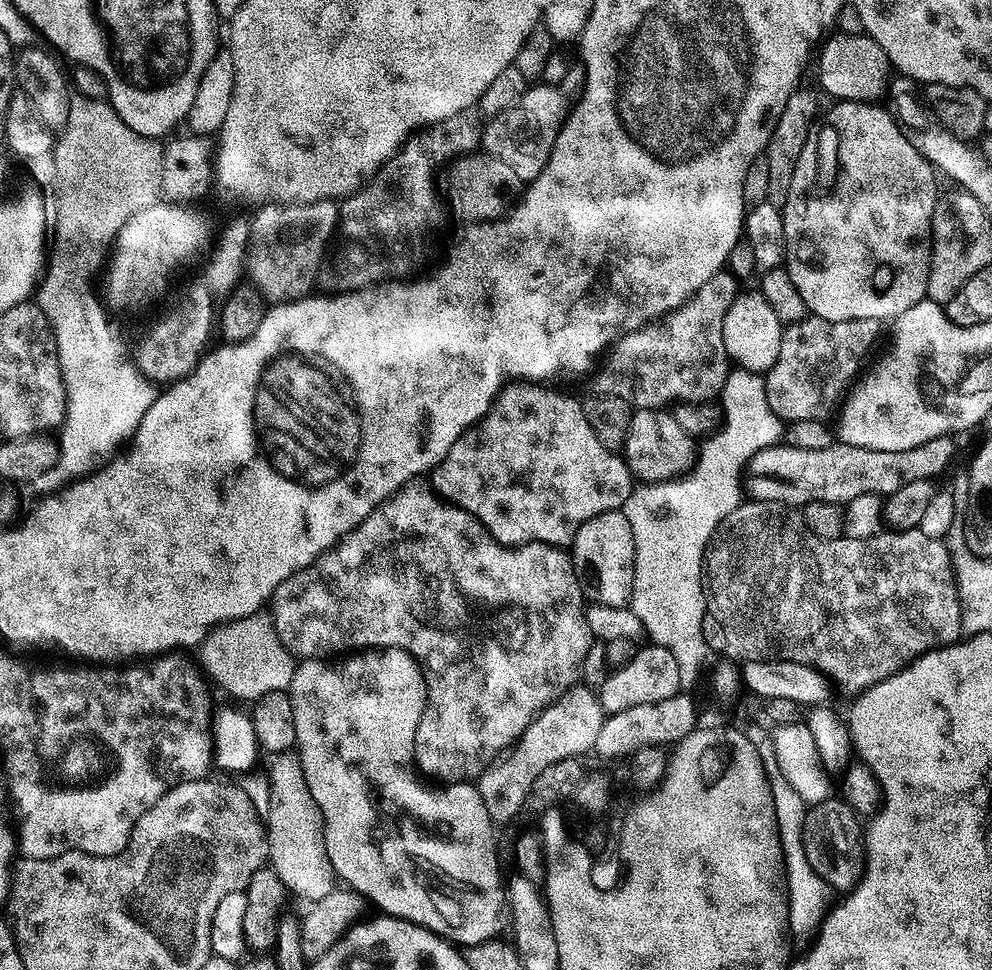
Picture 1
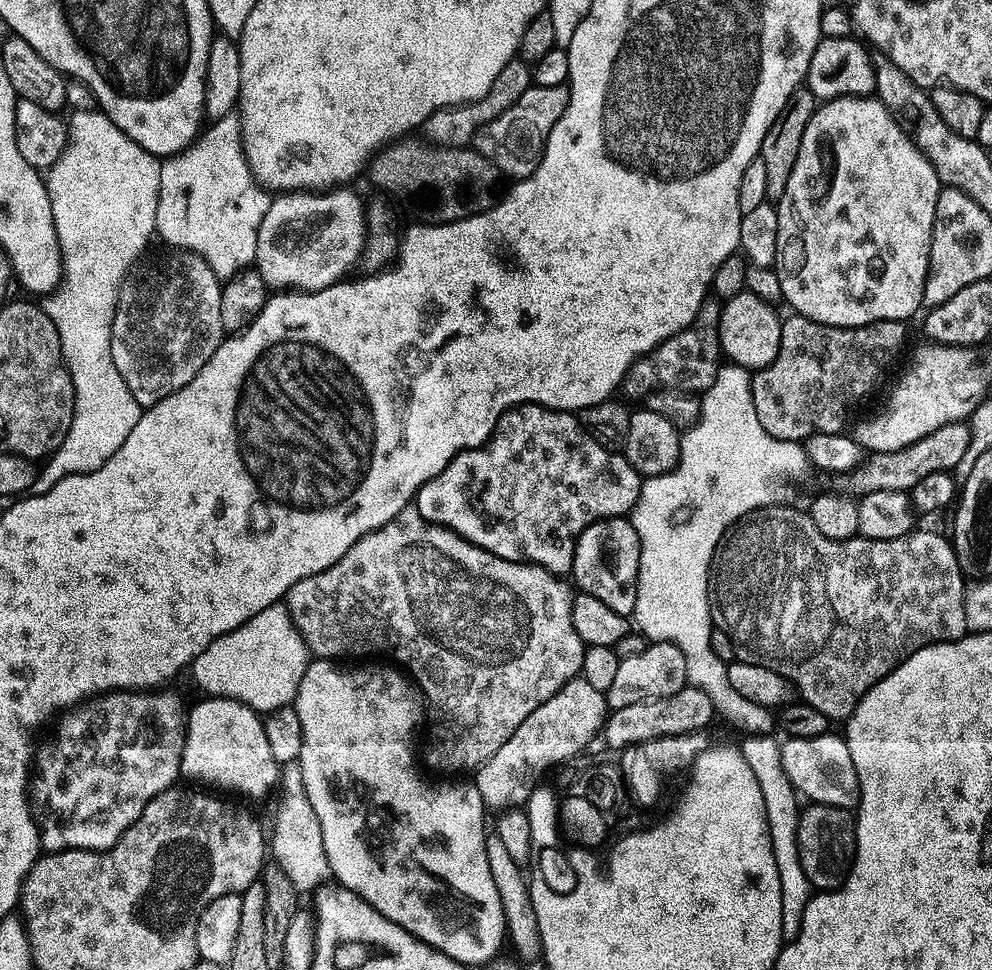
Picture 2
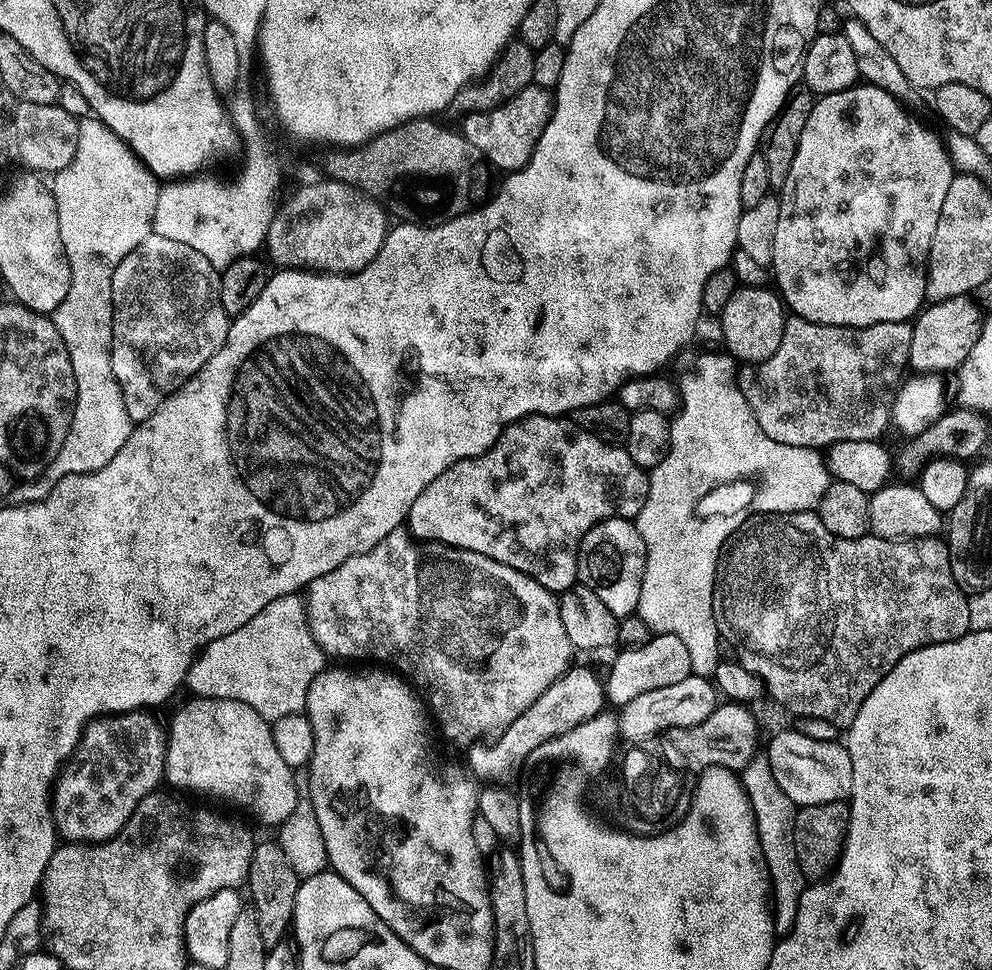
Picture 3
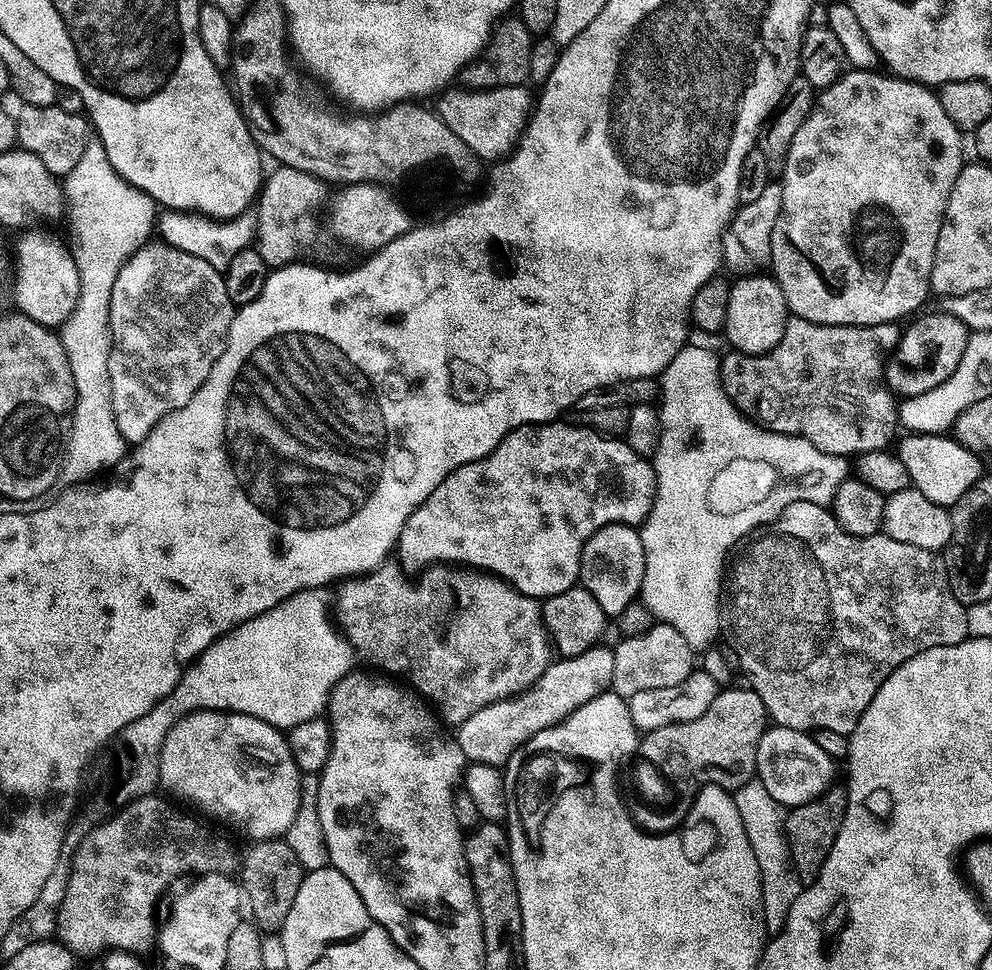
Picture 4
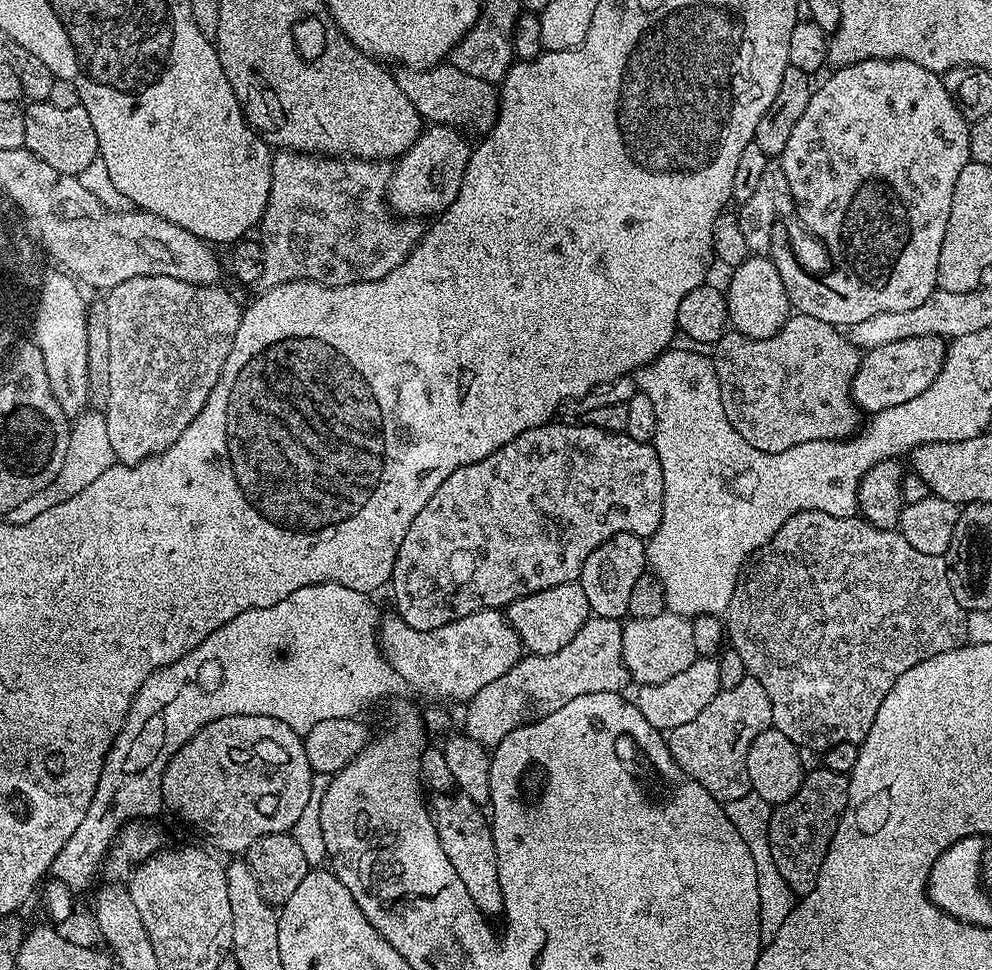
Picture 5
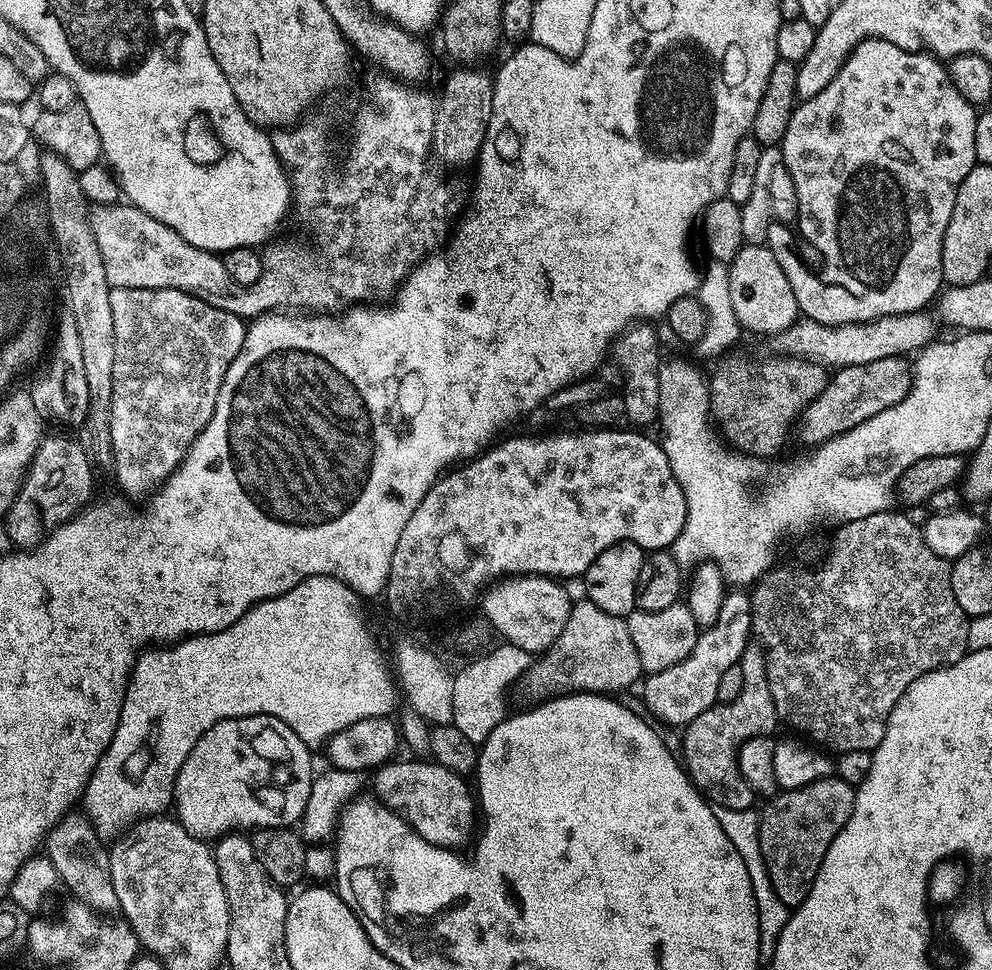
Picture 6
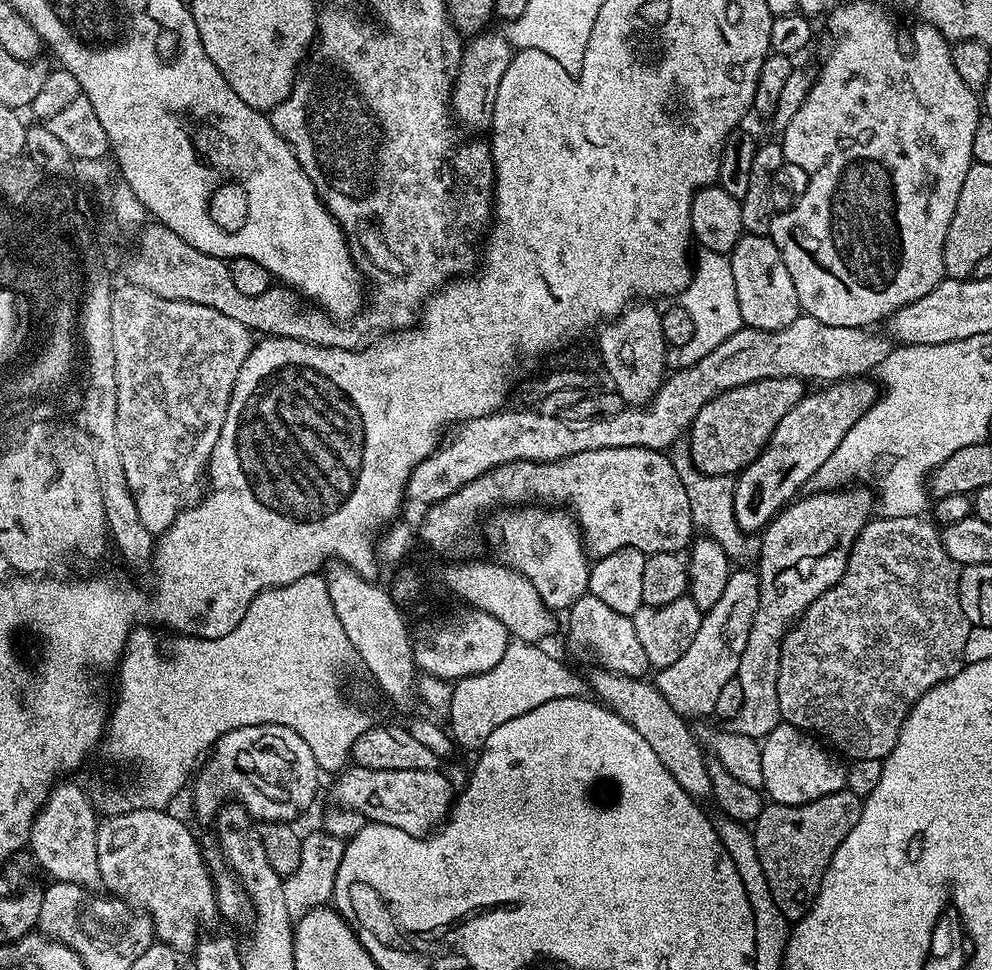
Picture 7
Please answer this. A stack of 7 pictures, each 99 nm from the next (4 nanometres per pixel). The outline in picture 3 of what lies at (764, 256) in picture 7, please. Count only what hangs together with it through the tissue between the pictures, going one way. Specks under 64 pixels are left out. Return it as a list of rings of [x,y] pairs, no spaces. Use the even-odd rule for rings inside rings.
[[[737,287],[725,308],[718,315],[720,332],[724,335],[723,347],[729,356],[745,364],[761,364],[782,342],[786,305],[771,287]]]

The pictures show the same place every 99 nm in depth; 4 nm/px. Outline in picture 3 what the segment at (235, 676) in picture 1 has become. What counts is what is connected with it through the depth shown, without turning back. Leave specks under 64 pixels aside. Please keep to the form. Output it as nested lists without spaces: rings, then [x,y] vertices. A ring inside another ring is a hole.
[[[293,594],[274,598],[250,622],[207,644],[188,667],[186,688],[193,697],[245,703],[271,722],[307,709],[308,691],[325,667],[326,653],[308,625],[308,605]]]

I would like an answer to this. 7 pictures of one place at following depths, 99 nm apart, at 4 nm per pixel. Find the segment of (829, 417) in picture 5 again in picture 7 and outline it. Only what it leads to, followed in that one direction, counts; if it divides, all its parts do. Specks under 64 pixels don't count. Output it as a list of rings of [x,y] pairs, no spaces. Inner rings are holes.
[[[797,376],[759,380],[718,393],[702,406],[690,425],[690,455],[696,469],[706,476],[731,477],[741,472],[747,464],[754,462],[756,455],[768,445],[778,422],[782,422],[805,395],[805,381]]]

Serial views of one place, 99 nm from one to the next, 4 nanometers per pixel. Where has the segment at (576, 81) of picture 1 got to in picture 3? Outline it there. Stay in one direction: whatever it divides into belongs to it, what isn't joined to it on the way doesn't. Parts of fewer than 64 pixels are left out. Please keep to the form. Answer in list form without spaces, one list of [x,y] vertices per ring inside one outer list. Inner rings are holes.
[[[529,84],[514,98],[503,100],[496,108],[484,112],[470,112],[463,117],[462,131],[470,146],[478,146],[493,169],[501,168],[501,173],[515,172],[532,156],[534,146],[542,134],[549,117],[552,116],[554,96],[549,89]]]

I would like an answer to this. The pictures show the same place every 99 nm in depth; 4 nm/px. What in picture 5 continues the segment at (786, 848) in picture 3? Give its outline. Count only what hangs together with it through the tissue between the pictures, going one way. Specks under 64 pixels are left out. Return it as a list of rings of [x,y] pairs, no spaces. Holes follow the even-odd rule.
[[[749,790],[742,798],[734,798],[724,804],[724,813],[734,822],[734,830],[742,834],[746,846],[750,850],[750,858],[754,858],[754,866],[758,870],[758,918],[760,919],[761,945],[774,942],[774,934],[778,934],[782,922],[790,915],[790,910],[796,905],[797,897],[793,896],[790,886],[778,874],[778,866],[774,866],[774,857],[770,854],[770,838],[768,827],[772,817],[773,805]]]

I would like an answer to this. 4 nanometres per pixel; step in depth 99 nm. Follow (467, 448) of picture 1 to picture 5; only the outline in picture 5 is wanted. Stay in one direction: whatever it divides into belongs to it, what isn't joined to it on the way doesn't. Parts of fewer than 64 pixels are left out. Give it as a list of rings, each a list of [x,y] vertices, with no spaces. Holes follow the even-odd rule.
[[[549,422],[526,430],[522,434],[518,434],[518,438],[514,438],[510,442],[506,442],[506,446],[502,446],[498,450],[494,450],[494,454],[490,454],[486,458],[482,458],[478,462],[474,462],[470,466],[462,466],[458,470],[454,470],[454,474],[450,474],[450,478],[446,478],[446,482],[442,482],[442,486],[438,486],[438,490],[434,490],[434,498],[430,498],[430,502],[426,502],[426,506],[422,506],[422,510],[418,510],[418,514],[413,516],[410,522],[410,530],[406,530],[406,538],[402,538],[402,546],[398,546],[398,554],[394,562],[394,570],[392,571],[392,579],[390,581],[390,589],[392,588],[392,596],[396,599],[395,615],[406,622],[406,626],[414,626],[414,630],[419,632],[429,632],[438,626],[446,626],[450,622],[454,622],[458,618],[462,618],[471,612],[477,612],[483,608],[503,609],[509,604],[513,604],[518,598],[534,594],[538,590],[550,590],[554,586],[562,586],[579,581],[580,571],[586,562],[586,558],[590,558],[590,554],[594,554],[594,550],[598,550],[598,546],[602,546],[602,542],[606,542],[614,534],[622,534],[629,532],[641,538],[653,536],[658,530],[658,526],[662,522],[662,506],[664,505],[664,483],[662,482],[662,462],[658,462],[658,454],[655,447],[651,443],[643,444],[642,442],[634,442],[634,438],[624,435],[622,432],[603,432],[594,426],[577,422],[577,424],[556,424],[557,422]]]

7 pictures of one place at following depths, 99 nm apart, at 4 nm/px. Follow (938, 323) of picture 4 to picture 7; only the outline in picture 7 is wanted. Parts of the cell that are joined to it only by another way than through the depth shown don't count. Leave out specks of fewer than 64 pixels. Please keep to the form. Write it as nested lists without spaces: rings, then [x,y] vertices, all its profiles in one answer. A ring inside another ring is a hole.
[[[871,379],[838,380],[821,387],[824,388],[821,392],[809,391],[794,405],[790,414],[786,414],[786,418],[782,418],[782,422],[778,422],[774,434],[768,440],[768,445],[756,455],[754,462],[747,464],[738,473],[732,485],[732,509],[741,532],[751,534],[751,532],[757,531],[756,533],[759,533],[767,528],[768,523],[774,519],[777,512],[791,504],[797,497],[796,491],[803,484],[807,485],[811,481],[818,466],[822,466],[822,462],[826,462],[826,458],[830,458],[830,454],[834,454],[834,450],[838,450],[838,442],[842,442],[842,438],[846,438],[850,426],[854,426],[854,422],[858,422],[858,418],[862,418],[862,414],[866,414],[866,410],[870,410],[870,406],[878,399],[877,385],[875,383],[872,385],[868,380]]]

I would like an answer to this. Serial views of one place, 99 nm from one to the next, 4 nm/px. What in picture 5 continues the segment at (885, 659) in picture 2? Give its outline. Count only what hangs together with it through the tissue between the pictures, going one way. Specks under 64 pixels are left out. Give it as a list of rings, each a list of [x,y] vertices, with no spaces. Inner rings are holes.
[[[815,511],[799,512],[790,517],[775,532],[770,543],[759,549],[755,559],[743,569],[726,613],[726,636],[730,647],[745,662],[747,675],[762,682],[762,690],[766,690],[772,703],[772,728],[786,734],[790,742],[799,749],[809,748],[816,754],[822,754],[830,746],[838,746],[838,742],[850,742],[859,746],[866,734],[870,734],[870,726],[874,726],[874,714],[878,714],[882,698],[890,694],[890,686],[894,686],[894,682],[898,682],[898,678],[902,678],[902,674],[906,674],[910,666],[918,666],[918,662],[926,658],[934,658],[961,647],[968,635],[967,621],[964,608],[958,606],[958,598],[954,598],[954,590],[950,590],[948,561],[944,556],[922,554],[922,550],[914,550],[914,546],[910,546],[910,542],[906,542],[899,531],[882,530],[859,515],[831,516]]]

